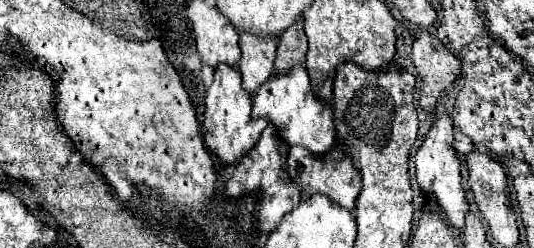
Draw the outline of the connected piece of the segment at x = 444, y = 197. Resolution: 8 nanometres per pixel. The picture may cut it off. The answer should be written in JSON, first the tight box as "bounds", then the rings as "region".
{"bounds":[415,115,469,231],"region":[[[441,115],[435,119],[433,127],[429,129],[421,147],[415,153],[415,169],[417,169],[415,177],[417,177],[419,187],[423,191],[435,193],[435,197],[437,197],[439,205],[443,207],[443,211],[447,213],[451,225],[461,231],[465,225],[465,213],[469,211],[469,203],[467,203],[465,189],[461,185],[461,163],[459,163],[457,153],[453,151],[453,123],[451,123],[449,115]]]}

